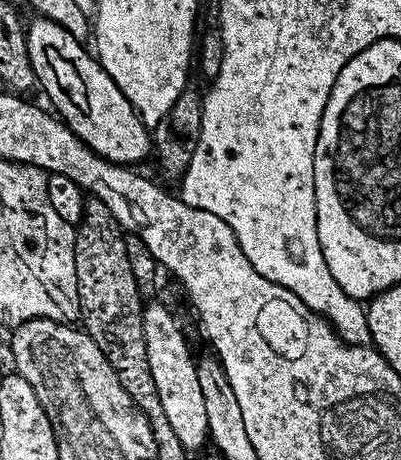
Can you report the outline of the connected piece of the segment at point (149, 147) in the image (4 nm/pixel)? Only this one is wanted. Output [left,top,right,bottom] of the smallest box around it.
[26,16,153,166]

